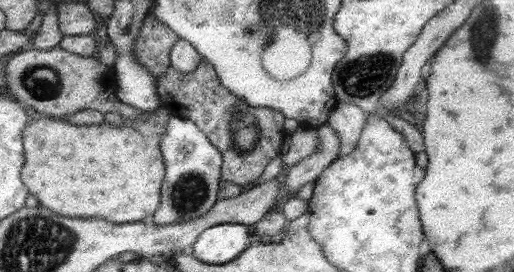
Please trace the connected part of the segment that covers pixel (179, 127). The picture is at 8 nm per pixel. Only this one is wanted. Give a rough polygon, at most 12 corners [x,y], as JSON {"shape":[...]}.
{"shape":[[192,119],[161,137],[163,201],[149,221],[203,218],[217,200],[222,151]]}

